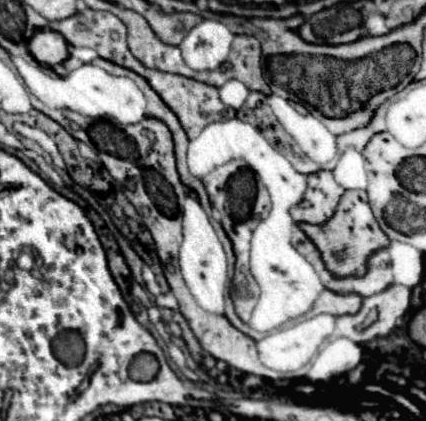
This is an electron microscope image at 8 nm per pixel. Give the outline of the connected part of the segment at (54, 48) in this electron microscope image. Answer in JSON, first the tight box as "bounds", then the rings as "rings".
{"bounds":[28,29,68,67],"rings":[[[52,29],[34,31],[32,39],[28,41],[28,49],[30,49],[32,57],[46,67],[54,67],[54,65],[62,63],[68,57],[66,47],[68,47],[66,39]]]}

